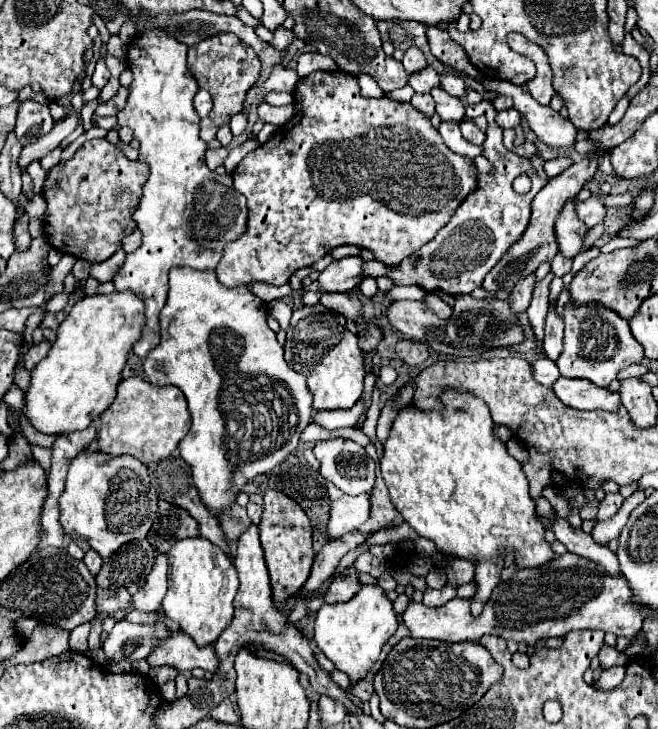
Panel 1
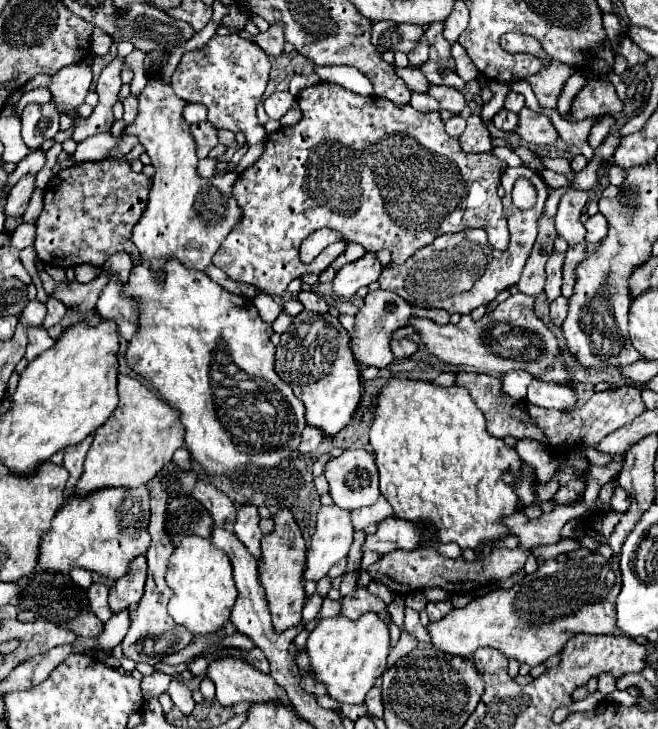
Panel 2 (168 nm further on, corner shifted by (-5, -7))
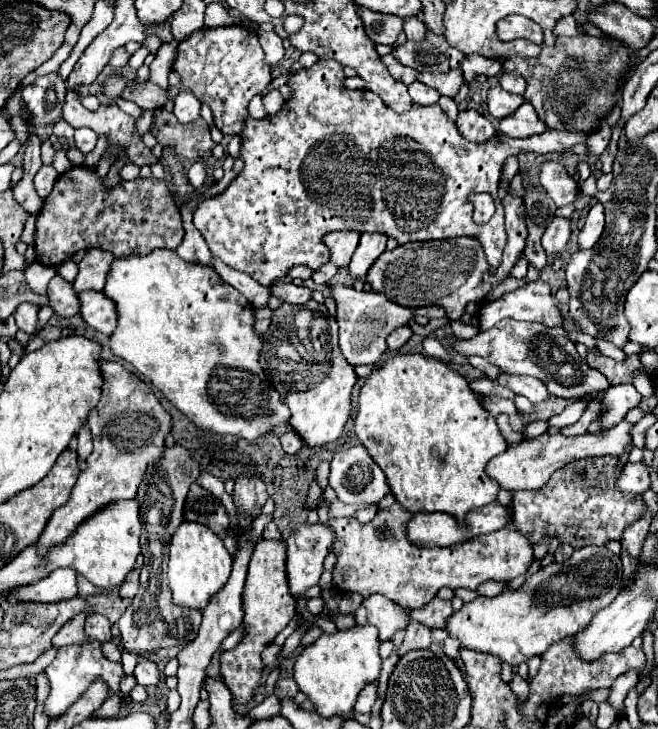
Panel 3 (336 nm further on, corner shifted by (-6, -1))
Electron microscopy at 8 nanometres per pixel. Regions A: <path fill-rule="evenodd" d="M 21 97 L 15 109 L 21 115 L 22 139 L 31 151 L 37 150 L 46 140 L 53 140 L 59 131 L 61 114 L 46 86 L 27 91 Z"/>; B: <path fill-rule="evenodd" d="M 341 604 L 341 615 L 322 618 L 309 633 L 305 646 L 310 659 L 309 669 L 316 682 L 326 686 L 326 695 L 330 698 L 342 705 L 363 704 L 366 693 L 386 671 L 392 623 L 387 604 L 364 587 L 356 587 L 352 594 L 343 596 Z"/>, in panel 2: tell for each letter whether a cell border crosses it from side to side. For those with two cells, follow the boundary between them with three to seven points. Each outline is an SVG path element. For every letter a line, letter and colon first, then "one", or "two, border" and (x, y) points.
A: two, border (51, 101), (43, 103), (30, 102), (20, 114)
B: two, border (341, 615), (350, 619), (357, 619), (367, 611), (372, 611), (388, 627)

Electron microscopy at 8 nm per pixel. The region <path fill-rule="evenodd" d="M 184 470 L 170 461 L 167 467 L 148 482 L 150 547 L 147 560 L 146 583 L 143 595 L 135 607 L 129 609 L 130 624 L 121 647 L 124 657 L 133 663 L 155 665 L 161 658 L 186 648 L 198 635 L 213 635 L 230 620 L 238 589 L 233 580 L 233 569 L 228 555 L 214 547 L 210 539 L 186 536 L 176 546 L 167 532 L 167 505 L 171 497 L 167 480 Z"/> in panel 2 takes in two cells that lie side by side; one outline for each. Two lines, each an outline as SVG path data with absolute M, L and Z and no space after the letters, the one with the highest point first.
M170 461L167 467L162 468L161 472L147 484L150 493L151 516L148 523L148 533L151 537L151 543L145 553L147 560L146 583L141 599L135 607L129 609L130 624L121 643L124 657L133 660L134 664L145 662L149 665L155 665L157 662L161 662L160 660L164 656L186 648L196 638L196 635L192 634L186 627L174 623L167 610L172 593L170 587L166 584L165 576L169 558L172 556L176 545L174 545L166 527L167 505L171 497L166 482L178 476L178 473L183 473L183 471L176 463Z
M195 535L182 539L169 558L165 579L172 593L167 610L174 623L196 636L206 636L213 635L230 620L238 589L228 555L214 547L210 539Z

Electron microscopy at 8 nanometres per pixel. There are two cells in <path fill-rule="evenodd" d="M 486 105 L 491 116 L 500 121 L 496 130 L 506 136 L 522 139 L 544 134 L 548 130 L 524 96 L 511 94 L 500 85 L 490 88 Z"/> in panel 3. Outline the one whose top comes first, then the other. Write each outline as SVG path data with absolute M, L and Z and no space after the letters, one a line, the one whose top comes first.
M498 85L490 88L486 105L491 116L502 121L503 118L507 118L507 115L515 113L523 102L526 102L524 96L511 94Z
M523 102L515 113L499 122L496 130L511 138L522 139L544 134L548 128L536 114L532 104Z

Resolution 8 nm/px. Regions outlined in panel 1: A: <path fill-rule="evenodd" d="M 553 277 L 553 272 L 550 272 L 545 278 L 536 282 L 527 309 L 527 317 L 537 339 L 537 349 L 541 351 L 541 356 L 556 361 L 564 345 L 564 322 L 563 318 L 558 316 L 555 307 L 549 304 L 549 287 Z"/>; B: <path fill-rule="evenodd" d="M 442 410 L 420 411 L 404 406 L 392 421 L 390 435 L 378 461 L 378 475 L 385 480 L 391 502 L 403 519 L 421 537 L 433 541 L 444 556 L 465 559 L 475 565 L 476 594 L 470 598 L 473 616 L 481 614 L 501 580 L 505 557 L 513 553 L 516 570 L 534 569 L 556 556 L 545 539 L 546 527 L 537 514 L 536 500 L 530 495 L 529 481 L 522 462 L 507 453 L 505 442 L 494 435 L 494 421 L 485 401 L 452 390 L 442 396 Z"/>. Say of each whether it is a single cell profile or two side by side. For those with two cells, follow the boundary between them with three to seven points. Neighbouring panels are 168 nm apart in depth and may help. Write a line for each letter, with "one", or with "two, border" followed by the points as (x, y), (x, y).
A: two, border (551, 307), (547, 310), (544, 322), (542, 346), (546, 355)
B: one

